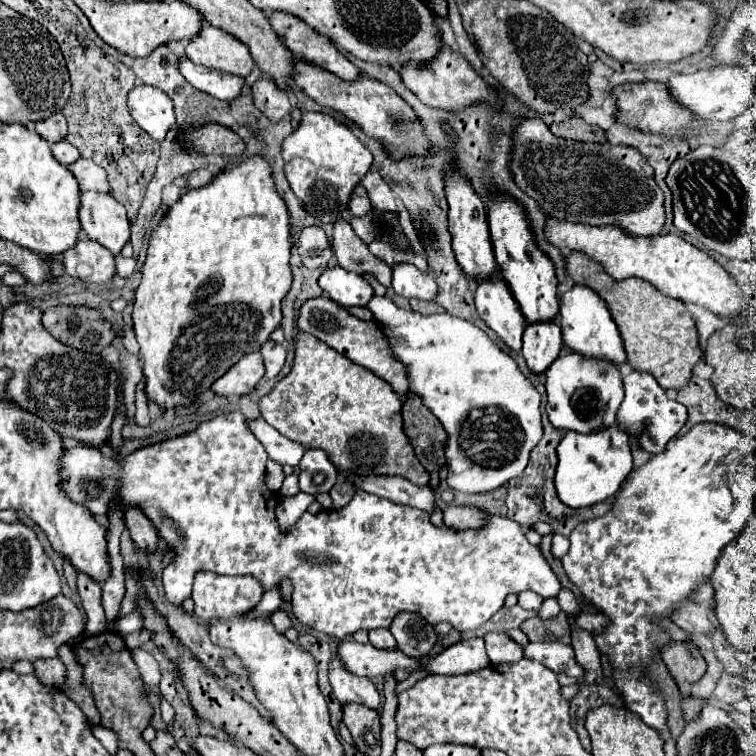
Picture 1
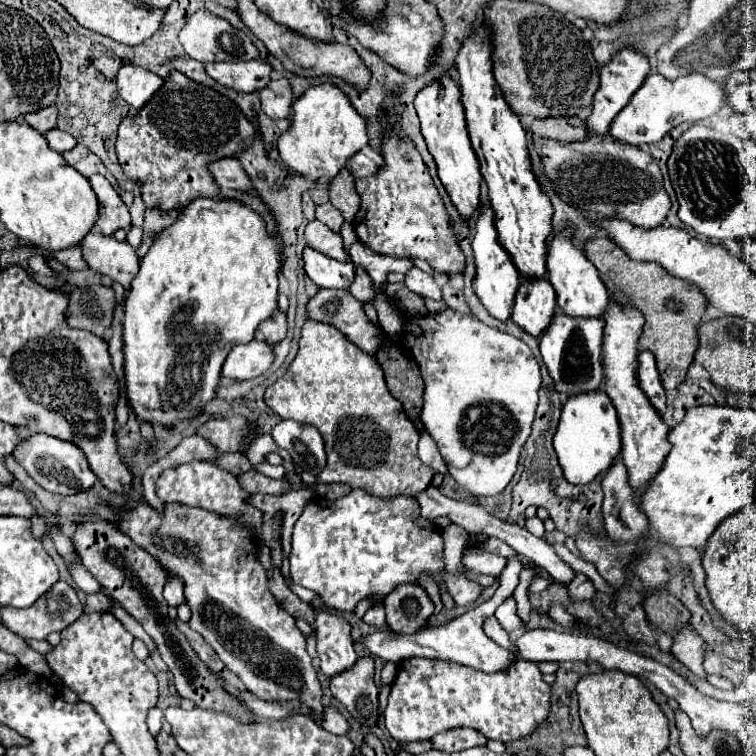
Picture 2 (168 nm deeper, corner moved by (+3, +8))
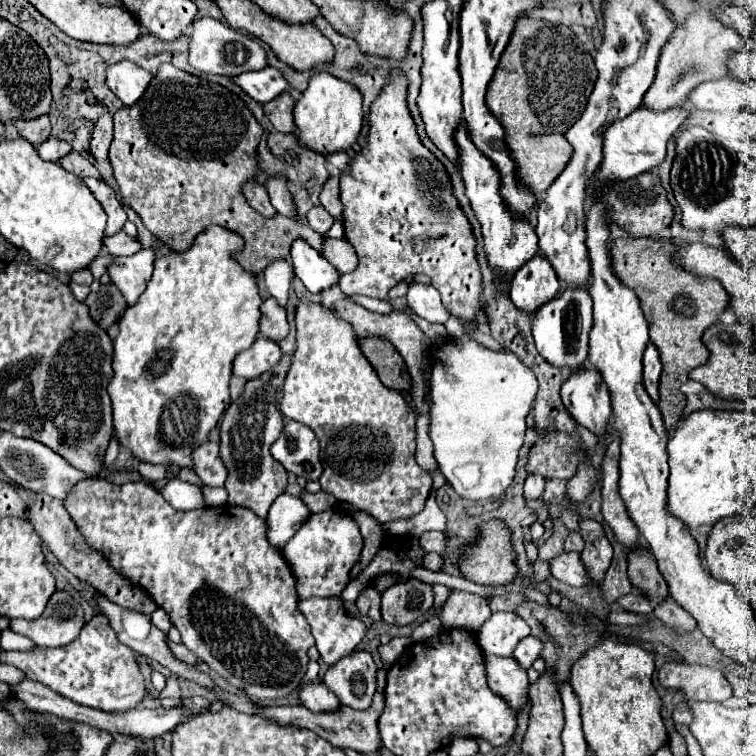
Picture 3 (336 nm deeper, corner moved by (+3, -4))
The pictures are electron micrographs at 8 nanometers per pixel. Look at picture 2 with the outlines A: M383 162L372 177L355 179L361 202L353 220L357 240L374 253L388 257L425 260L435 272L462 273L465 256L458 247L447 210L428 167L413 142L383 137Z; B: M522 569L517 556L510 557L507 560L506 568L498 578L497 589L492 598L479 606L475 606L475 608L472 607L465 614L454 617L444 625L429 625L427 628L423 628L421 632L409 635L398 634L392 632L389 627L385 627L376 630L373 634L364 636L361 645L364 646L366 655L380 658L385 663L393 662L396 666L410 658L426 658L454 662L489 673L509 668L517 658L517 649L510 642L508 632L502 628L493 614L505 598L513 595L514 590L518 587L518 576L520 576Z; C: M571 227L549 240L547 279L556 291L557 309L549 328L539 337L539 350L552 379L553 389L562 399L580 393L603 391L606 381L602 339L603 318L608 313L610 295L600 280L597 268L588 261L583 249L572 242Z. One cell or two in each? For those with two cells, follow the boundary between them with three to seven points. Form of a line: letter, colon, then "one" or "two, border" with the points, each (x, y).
A: one
B: two, border (492, 615), (489, 615), (482, 622), (483, 631), (491, 639), (516, 655)
C: two, border (558, 311), (576, 318), (594, 316), (602, 320)

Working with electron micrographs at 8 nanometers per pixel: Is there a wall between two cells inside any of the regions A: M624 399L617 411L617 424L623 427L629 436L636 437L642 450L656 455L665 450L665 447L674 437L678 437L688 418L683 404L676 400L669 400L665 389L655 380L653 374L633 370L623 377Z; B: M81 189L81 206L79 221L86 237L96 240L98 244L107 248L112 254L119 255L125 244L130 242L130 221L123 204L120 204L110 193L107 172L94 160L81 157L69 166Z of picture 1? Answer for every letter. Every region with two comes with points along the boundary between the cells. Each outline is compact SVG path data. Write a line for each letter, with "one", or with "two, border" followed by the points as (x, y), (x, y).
A: one
B: two, border (81, 193), (88, 190), (109, 193)

